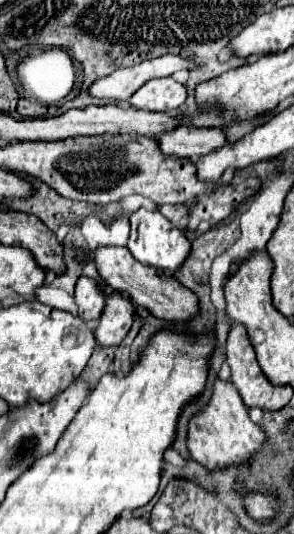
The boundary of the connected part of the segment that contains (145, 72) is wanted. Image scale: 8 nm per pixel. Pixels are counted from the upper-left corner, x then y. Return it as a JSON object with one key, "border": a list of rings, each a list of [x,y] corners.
{"border":[[[160,56],[154,60],[146,60],[142,64],[130,66],[130,68],[120,68],[112,72],[110,76],[104,76],[96,80],[88,88],[88,96],[98,98],[98,100],[116,100],[116,102],[126,102],[144,82],[160,76],[170,76],[182,68],[192,68],[194,64],[188,60],[182,60],[180,56]]]}

